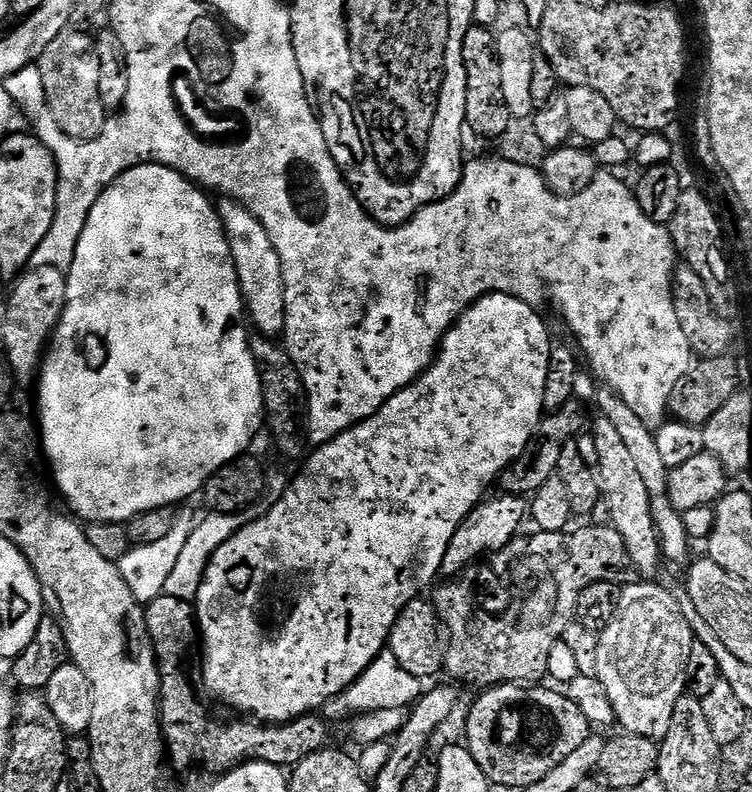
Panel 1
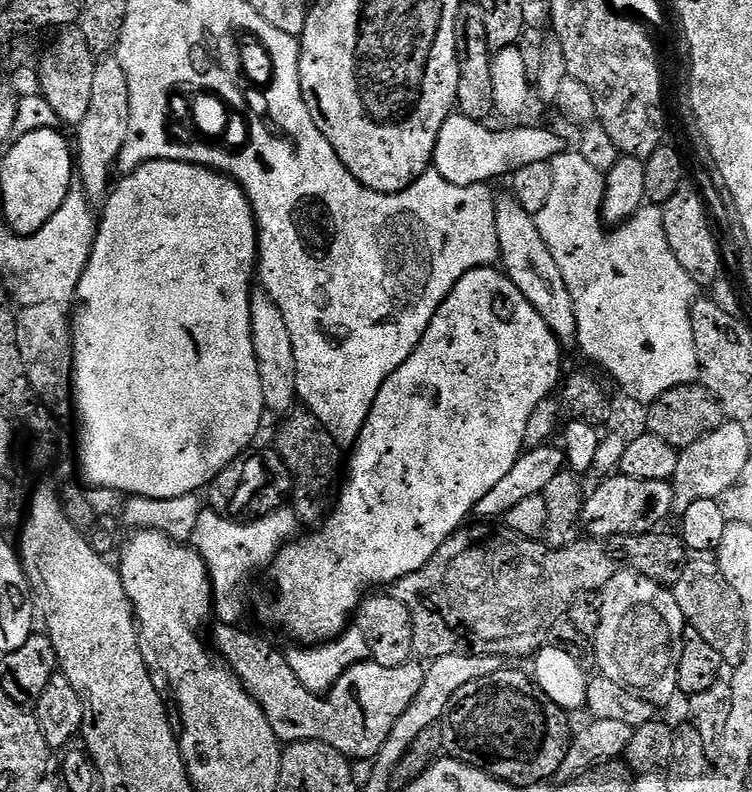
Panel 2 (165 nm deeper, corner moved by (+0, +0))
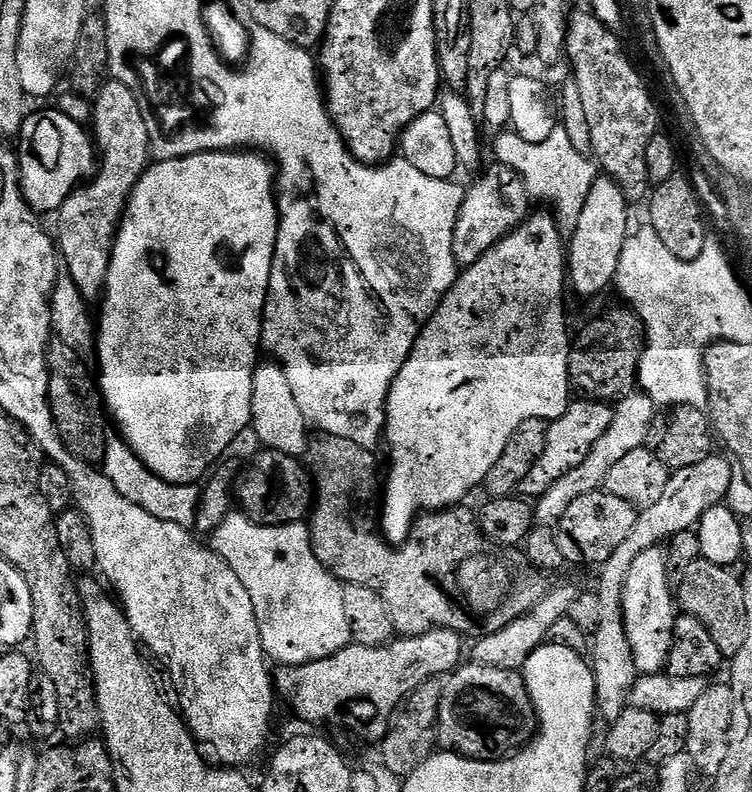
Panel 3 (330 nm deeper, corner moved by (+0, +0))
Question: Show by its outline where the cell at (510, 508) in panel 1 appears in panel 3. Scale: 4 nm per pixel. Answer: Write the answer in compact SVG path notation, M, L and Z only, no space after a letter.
M573 399L569 403L566 414L549 423L546 450L542 450L542 458L538 458L530 474L522 478L518 489L519 495L524 498L539 498L542 494L546 494L560 478L566 478L570 470L578 470L578 466L586 462L586 454L594 450L594 442L598 442L598 438L602 438L602 434L610 430L613 411L613 405L603 404L597 400Z

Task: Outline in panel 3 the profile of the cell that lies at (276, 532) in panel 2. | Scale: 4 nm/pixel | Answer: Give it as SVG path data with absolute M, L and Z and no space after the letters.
M231 514L210 536L212 551L228 563L234 574L238 574L242 586L246 586L250 594L250 602L254 602L265 657L272 662L277 660L275 663L280 666L299 666L330 658L353 643L350 622L342 606L345 585L328 573L322 562L318 562L308 530L309 525L304 522L262 526L252 523L242 514Z

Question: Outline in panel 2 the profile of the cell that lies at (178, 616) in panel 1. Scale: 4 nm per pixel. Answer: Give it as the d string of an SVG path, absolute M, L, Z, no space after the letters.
M223 622L213 623L211 643L224 663L233 669L236 677L243 682L245 690L262 706L281 745L322 742L341 752L343 756L348 757L349 761L371 760L376 757L378 750L382 750L382 746L386 746L386 740L390 738L390 732L397 725L398 718L402 718L402 714L409 709L410 704L417 697L418 690L422 690L426 671L423 663L409 662L402 666L378 666L375 660L369 658L363 664L355 664L350 670L346 670L346 674L342 674L342 678L327 694L311 692L306 690L306 686L302 686L302 682L298 682L298 674L290 670L290 662L283 651L279 652L270 641L263 640L262 637L255 636L254 633L240 627Z

